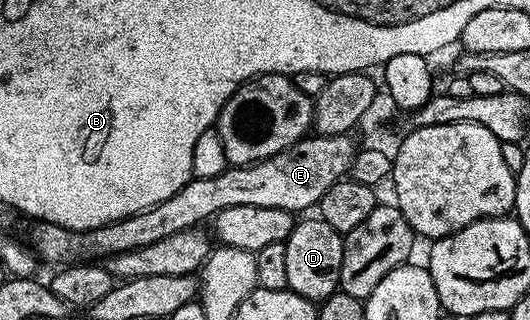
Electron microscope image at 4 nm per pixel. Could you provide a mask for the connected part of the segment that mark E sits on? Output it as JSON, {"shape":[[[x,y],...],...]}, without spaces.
{"shape":[[[312,134],[260,163],[250,163],[247,167],[228,166],[227,170],[217,173],[217,177],[192,177],[184,187],[177,189],[177,193],[173,193],[173,197],[169,197],[169,201],[161,201],[141,213],[97,229],[70,231],[56,223],[39,221],[32,226],[35,228],[31,231],[29,243],[44,264],[103,261],[117,253],[129,253],[129,249],[154,245],[165,237],[173,237],[173,233],[199,227],[206,219],[207,222],[214,220],[221,209],[233,209],[233,205],[257,205],[265,211],[277,209],[292,213],[306,207],[314,208],[327,190],[350,172],[357,150],[357,144],[351,138],[350,134]]]}

